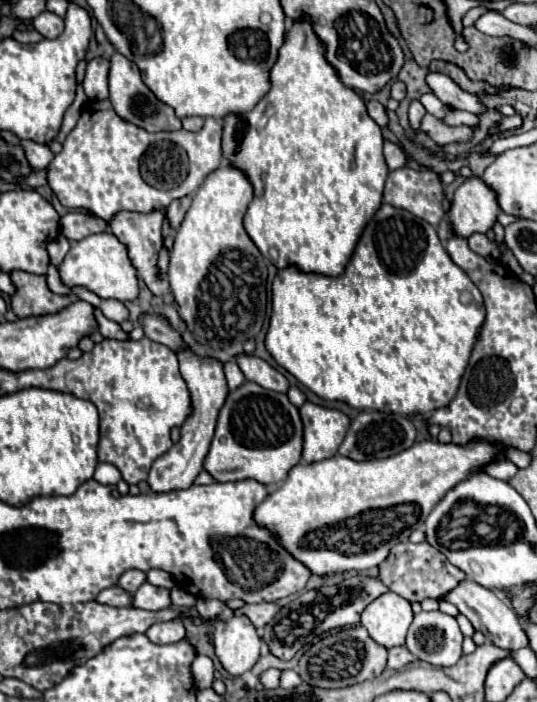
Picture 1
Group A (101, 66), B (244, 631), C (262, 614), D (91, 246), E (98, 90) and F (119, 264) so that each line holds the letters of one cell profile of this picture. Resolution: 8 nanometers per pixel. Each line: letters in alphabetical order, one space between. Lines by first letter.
A E
B
C
D F

